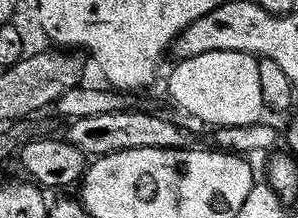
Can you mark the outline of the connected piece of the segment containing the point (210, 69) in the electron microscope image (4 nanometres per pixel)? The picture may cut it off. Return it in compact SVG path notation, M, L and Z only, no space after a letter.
M199 50L199 55L186 59L170 75L170 95L178 107L183 107L190 115L211 123L211 128L219 127L248 127L251 123L263 118L264 106L261 95L259 60L252 55L239 51L208 51Z

